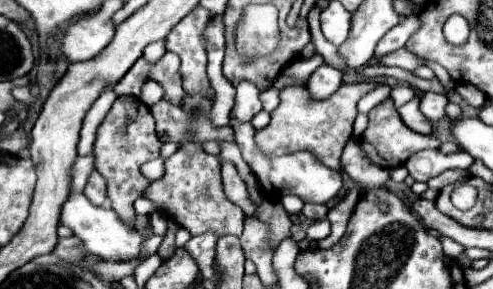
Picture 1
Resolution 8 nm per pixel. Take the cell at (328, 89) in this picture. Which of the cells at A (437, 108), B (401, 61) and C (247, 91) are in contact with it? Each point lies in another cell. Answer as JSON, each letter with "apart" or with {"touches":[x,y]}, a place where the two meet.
{"A":"apart","B":"apart","C":"apart"}

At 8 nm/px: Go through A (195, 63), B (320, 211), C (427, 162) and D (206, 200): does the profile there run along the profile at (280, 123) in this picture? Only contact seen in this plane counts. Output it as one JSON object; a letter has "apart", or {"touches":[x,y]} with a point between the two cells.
{"A":"apart","B":"apart","C":"apart","D":"apart"}

